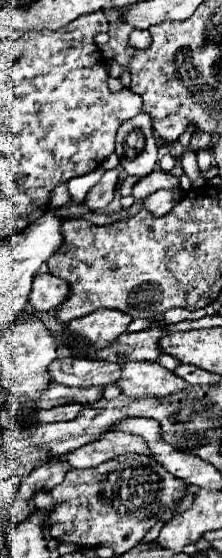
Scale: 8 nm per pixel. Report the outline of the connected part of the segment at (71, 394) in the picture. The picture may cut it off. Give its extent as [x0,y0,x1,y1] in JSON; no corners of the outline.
[37,384,103,410]

